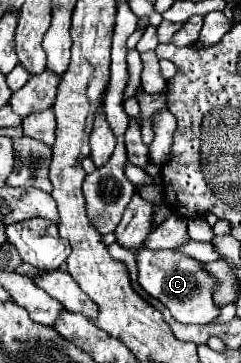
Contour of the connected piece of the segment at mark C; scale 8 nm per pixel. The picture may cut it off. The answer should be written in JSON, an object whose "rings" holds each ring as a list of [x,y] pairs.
{"rings":[[[141,250],[137,254],[139,262],[139,284],[143,290],[157,300],[161,300],[171,316],[181,324],[211,324],[221,308],[213,300],[213,290],[217,286],[217,278],[213,278],[199,260],[189,258],[175,250]]]}

